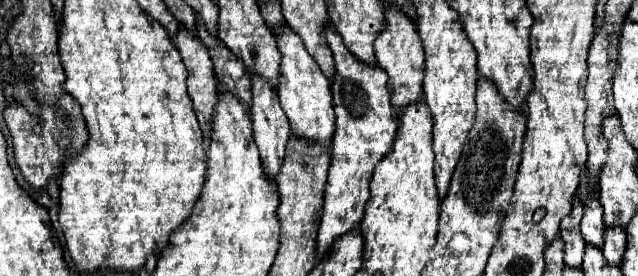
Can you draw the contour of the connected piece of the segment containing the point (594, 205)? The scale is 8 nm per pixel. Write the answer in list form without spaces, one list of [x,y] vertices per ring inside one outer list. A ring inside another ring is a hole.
[[[590,197],[584,207],[584,219],[582,219],[582,237],[586,243],[602,249],[604,247],[604,221],[602,221],[602,207],[596,197]]]

